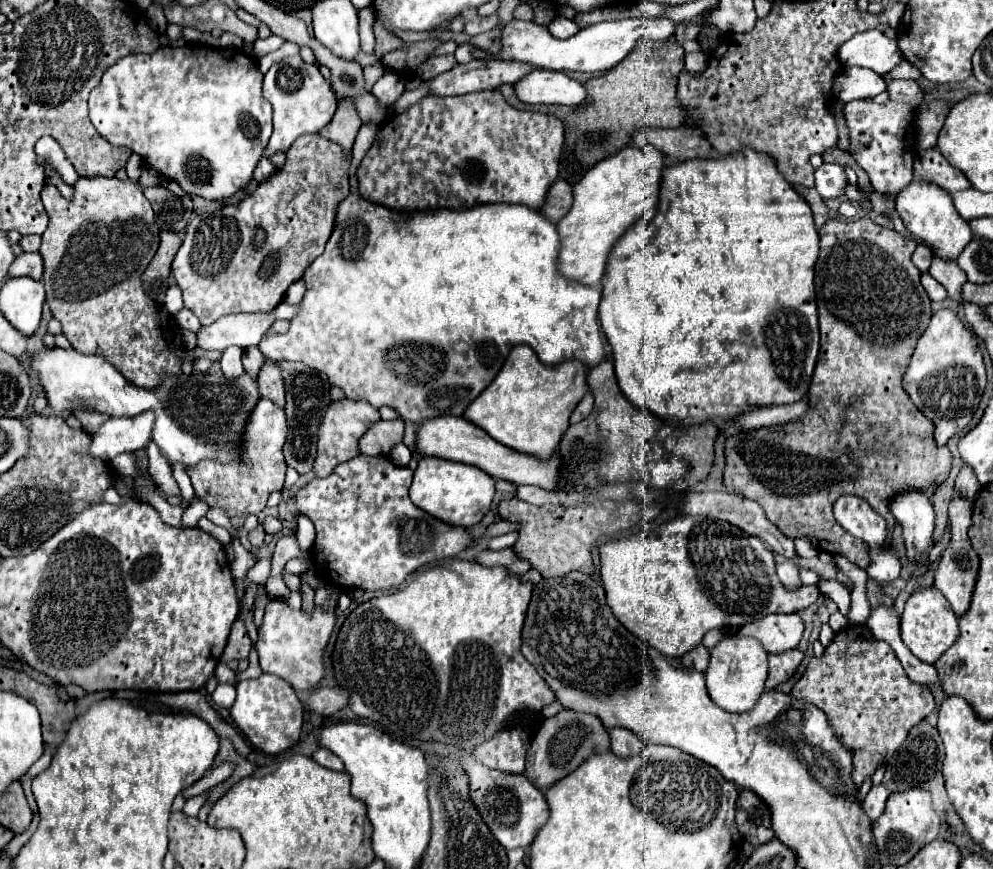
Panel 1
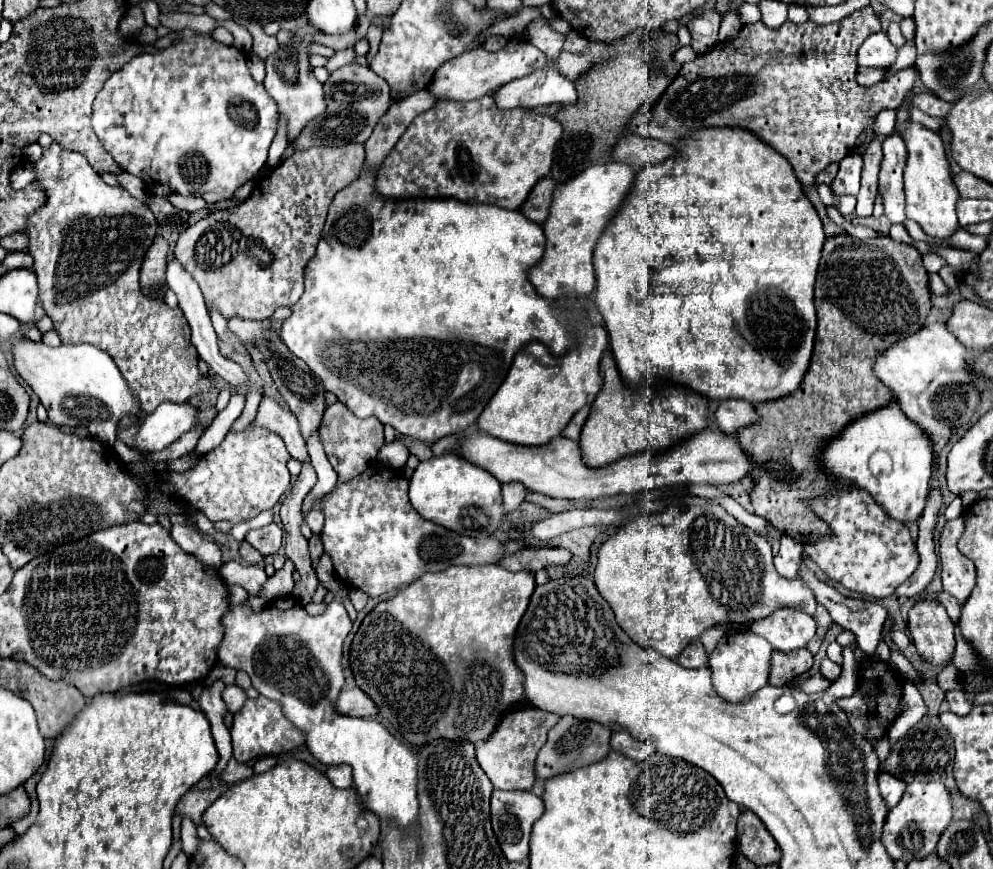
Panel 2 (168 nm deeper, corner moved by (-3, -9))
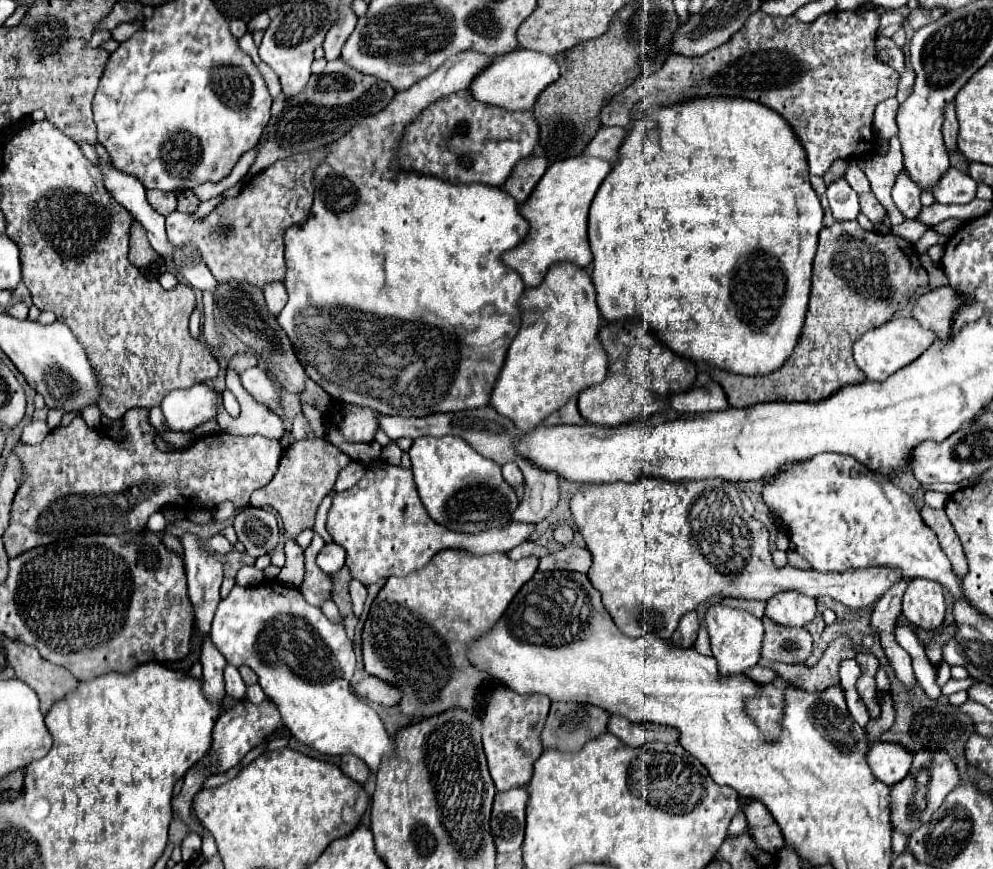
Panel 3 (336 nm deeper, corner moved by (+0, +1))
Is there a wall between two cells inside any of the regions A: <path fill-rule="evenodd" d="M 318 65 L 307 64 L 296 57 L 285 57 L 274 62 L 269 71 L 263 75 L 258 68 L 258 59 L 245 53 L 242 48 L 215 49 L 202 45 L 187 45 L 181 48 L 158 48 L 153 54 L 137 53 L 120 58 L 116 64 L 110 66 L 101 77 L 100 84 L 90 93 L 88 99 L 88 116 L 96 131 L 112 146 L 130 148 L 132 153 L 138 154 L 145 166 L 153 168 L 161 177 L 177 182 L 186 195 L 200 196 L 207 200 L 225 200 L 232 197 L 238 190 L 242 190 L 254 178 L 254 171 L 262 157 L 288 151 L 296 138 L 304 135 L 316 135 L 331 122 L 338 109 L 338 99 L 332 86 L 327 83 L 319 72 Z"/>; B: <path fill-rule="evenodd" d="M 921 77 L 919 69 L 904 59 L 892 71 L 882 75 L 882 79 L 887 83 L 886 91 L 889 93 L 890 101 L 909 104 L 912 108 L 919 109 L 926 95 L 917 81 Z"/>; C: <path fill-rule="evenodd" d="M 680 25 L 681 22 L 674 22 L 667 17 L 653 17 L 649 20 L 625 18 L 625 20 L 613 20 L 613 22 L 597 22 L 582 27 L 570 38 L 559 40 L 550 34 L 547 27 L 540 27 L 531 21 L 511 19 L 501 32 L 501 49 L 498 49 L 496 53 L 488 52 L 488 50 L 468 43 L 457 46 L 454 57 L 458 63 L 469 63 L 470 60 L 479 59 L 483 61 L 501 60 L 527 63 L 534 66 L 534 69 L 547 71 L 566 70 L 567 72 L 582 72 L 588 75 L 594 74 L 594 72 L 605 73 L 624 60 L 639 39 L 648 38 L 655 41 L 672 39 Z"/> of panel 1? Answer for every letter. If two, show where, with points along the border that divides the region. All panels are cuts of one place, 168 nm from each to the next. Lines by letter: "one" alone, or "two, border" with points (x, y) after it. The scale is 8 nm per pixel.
A: two, border (264, 75), (261, 92), (271, 106), (271, 135), (262, 150), (263, 156)
B: two, border (916, 81), (914, 79), (899, 78), (890, 80), (887, 83)
C: one

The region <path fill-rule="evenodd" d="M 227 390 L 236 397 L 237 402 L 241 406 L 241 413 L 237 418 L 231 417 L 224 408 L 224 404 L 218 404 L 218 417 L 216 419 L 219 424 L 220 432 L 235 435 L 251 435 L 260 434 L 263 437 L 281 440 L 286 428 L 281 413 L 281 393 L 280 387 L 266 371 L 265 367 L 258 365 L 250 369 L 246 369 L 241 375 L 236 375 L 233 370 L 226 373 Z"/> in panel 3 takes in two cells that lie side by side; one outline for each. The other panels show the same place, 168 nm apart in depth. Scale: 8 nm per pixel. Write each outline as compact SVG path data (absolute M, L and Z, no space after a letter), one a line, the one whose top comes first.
M258 365L240 375L243 388L256 403L266 407L266 410L280 411L281 408L281 393L280 387L266 371L265 367Z
M228 370L226 377L226 388L236 397L241 406L241 413L237 418L231 417L224 404L219 403L216 422L219 424L220 432L242 436L260 434L263 437L281 440L286 431L281 413L266 410L266 407L256 403L243 388L240 376L233 370Z

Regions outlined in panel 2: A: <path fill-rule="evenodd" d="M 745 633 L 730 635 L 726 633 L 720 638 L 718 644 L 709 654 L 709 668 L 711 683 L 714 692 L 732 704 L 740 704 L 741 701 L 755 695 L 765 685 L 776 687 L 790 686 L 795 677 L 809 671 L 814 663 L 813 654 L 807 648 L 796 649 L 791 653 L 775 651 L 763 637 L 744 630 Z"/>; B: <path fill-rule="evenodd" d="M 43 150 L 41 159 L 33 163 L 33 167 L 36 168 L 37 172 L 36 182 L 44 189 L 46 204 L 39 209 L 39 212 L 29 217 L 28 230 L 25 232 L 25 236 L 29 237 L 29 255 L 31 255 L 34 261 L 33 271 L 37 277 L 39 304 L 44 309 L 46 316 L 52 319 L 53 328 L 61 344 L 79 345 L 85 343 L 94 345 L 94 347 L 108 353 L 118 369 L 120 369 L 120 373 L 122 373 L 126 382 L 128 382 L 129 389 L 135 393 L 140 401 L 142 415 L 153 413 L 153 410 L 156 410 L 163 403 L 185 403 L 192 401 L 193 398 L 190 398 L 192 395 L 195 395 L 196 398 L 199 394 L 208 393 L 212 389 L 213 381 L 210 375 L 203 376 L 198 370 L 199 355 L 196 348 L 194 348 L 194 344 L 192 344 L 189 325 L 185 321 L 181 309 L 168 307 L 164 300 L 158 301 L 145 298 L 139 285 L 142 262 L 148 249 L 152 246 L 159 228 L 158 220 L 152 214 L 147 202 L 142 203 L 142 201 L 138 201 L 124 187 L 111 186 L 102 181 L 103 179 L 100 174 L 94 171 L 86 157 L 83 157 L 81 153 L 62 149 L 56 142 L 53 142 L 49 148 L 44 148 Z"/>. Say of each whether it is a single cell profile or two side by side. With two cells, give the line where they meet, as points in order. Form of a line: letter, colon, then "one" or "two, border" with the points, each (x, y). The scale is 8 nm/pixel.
A: two, border (773, 650), (770, 655), (769, 683)
B: one

